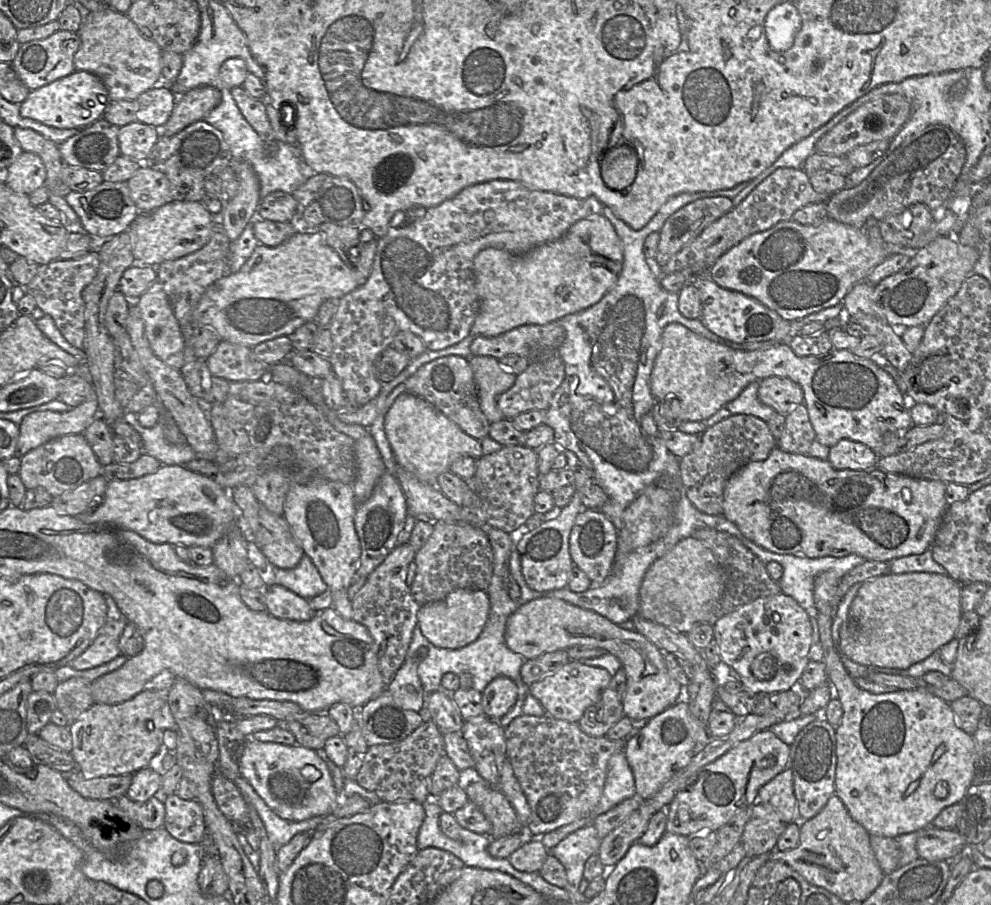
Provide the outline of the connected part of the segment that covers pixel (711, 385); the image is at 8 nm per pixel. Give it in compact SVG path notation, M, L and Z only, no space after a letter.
M676 322L666 325L662 332L662 348L654 362L650 388L656 402L666 402L674 416L681 421L704 421L738 397L749 383L769 376L786 377L801 386L803 403L815 431L815 439L822 445L831 447L845 438L876 449L895 441L913 425L909 409L905 407L904 394L893 378L873 359L857 356L848 349L831 349L821 355L798 356L785 342L755 351L734 350Z

